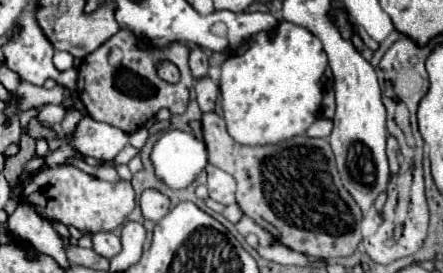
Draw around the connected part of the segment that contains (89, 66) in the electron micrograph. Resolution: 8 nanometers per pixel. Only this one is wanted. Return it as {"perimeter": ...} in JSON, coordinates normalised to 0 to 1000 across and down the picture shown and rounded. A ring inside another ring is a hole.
{"perimeter":[[[264,114],[251,143],[242,143],[242,158],[219,172],[205,201],[183,223],[174,253],[174,341],[192,385],[192,407],[210,436],[246,451],[282,487],[305,487],[368,392],[377,392],[391,421],[418,414],[427,377],[427,326],[440,289],[427,253],[427,172],[418,172],[413,158],[391,158],[381,165],[381,179],[323,187],[309,172],[300,121],[282,121],[296,114]],[[251,172],[269,172],[278,187],[278,223],[269,245],[246,245],[242,231],[242,194]],[[372,223],[391,223],[391,238],[400,238],[409,267],[404,304],[377,304],[354,275],[359,238]]]}

